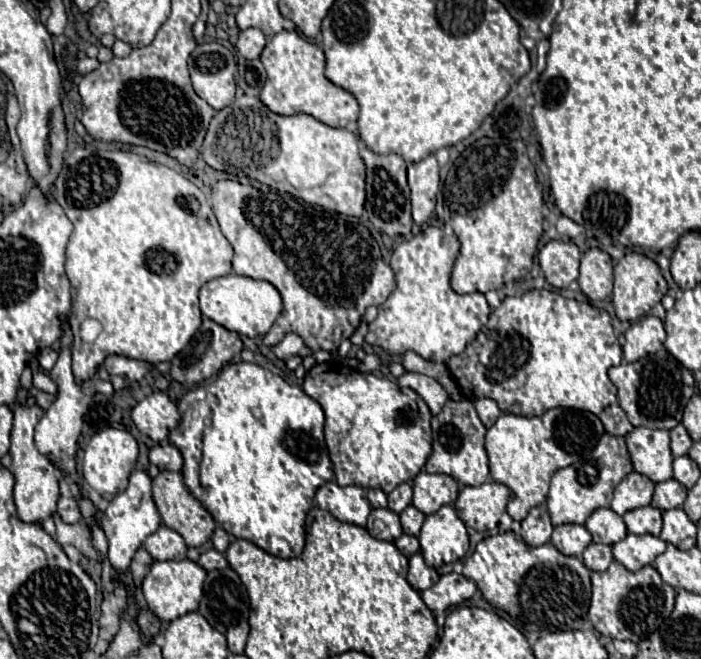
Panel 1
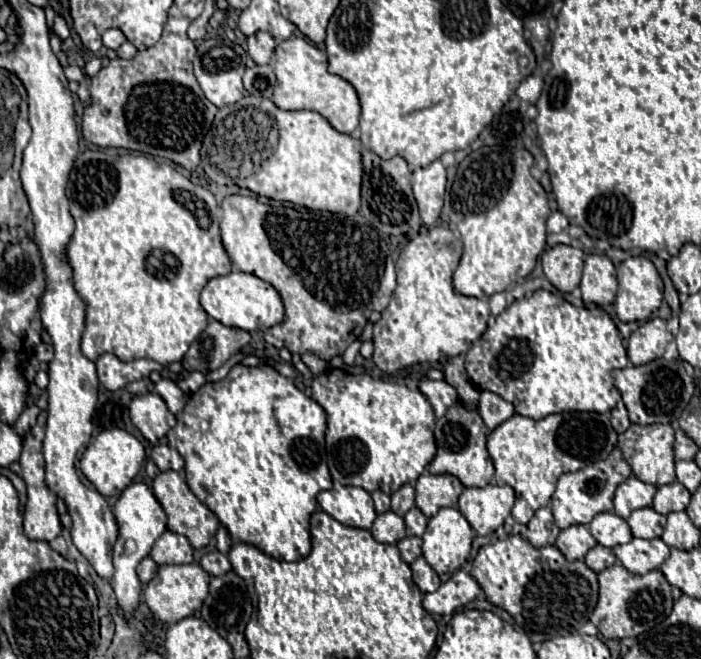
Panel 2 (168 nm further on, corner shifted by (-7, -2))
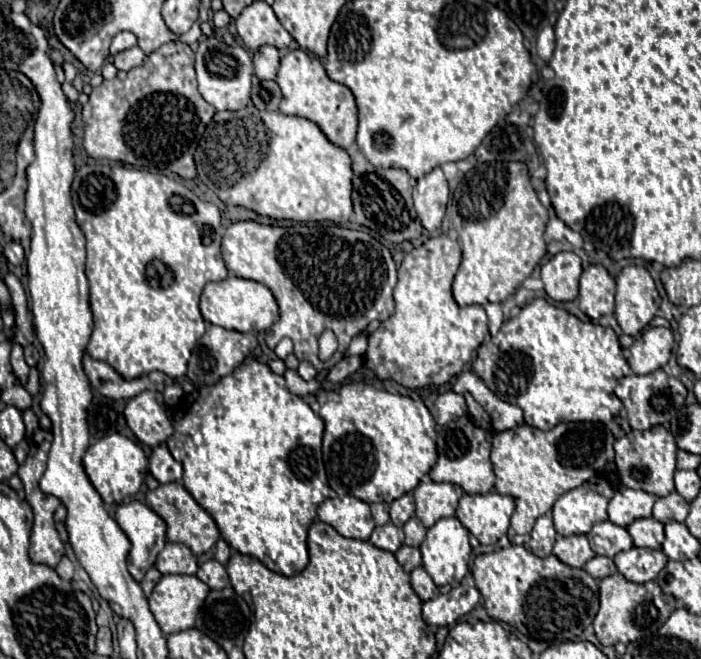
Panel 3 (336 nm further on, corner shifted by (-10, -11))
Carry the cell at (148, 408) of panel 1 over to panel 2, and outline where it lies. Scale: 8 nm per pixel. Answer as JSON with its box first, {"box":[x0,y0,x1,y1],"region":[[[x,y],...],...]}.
{"box":[129,392,177,444],"region":[[[151,392],[133,398],[129,404],[129,416],[151,444],[157,444],[177,424],[175,414],[169,412],[165,400]]]}

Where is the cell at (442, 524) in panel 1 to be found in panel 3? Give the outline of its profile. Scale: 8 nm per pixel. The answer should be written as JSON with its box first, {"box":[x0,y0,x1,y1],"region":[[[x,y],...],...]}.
{"box":[420,517,472,585],"region":[[[444,517],[428,529],[426,539],[420,545],[420,553],[422,553],[422,567],[428,571],[428,575],[434,579],[436,585],[460,583],[462,577],[468,573],[468,561],[472,551],[468,537],[470,537],[468,529],[456,517]]]}

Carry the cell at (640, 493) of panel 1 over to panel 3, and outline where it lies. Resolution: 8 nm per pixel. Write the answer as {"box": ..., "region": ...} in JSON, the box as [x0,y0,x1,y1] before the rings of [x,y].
{"box":[608,487,656,527],"region":[[[622,487],[608,503],[608,519],[620,527],[628,527],[640,517],[650,517],[654,501],[656,497],[648,495],[646,491]]]}

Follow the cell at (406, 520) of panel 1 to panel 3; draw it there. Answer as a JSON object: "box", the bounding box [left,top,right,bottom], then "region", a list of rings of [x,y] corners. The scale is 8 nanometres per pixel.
{"box":[402,517,426,547],"region":[[[412,517],[402,529],[404,529],[404,535],[406,535],[404,543],[410,545],[410,547],[420,547],[420,543],[426,537],[426,527],[416,517]]]}

